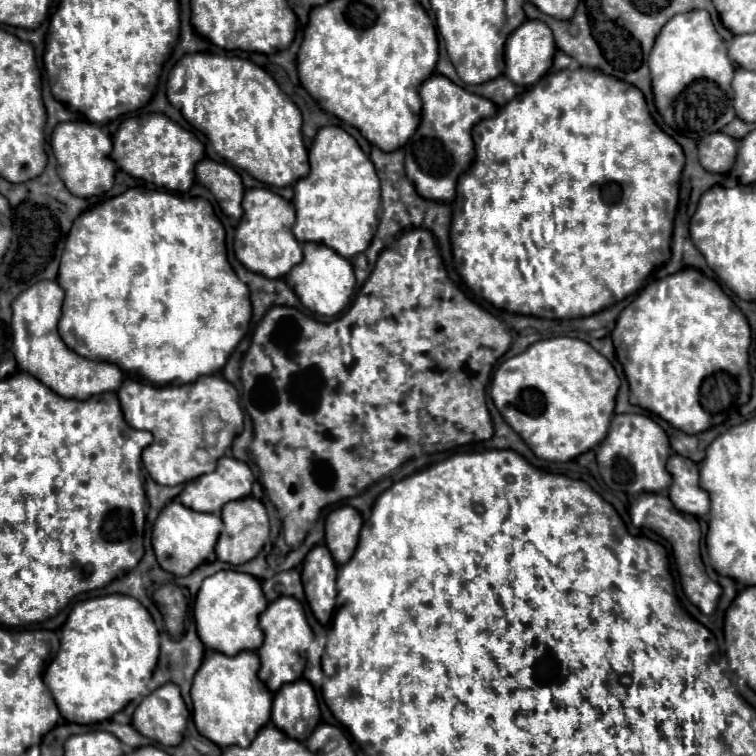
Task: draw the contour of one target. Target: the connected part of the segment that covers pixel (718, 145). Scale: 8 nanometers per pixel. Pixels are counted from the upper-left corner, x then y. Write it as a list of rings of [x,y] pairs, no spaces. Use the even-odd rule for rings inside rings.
[[[724,132],[708,134],[698,144],[700,164],[714,174],[726,174],[736,160],[736,140]]]

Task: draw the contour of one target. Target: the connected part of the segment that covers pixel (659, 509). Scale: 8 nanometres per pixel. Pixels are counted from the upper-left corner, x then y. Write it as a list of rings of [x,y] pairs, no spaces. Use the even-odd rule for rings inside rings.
[[[645,493],[640,495],[630,506],[630,517],[633,525],[637,528],[650,528],[662,538],[666,538],[672,546],[672,554],[676,558],[676,566],[680,572],[680,584],[688,600],[698,606],[704,614],[712,614],[718,598],[722,594],[720,584],[710,580],[705,571],[700,556],[700,526],[698,520],[690,514],[682,514],[674,508],[674,504],[668,500],[668,496],[656,493]]]

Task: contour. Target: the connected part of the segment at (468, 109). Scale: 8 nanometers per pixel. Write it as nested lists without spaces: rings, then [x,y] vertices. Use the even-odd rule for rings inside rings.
[[[434,74],[422,84],[420,98],[422,98],[422,122],[416,134],[404,146],[406,176],[414,182],[422,198],[450,204],[456,196],[458,176],[466,172],[474,162],[472,128],[482,118],[494,116],[496,106],[478,94],[466,92],[462,86],[454,84],[442,74]]]

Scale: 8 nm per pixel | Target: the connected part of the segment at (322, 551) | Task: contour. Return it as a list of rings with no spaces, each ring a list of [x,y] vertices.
[[[324,544],[314,546],[302,564],[302,584],[316,620],[326,626],[336,608],[336,564]]]

